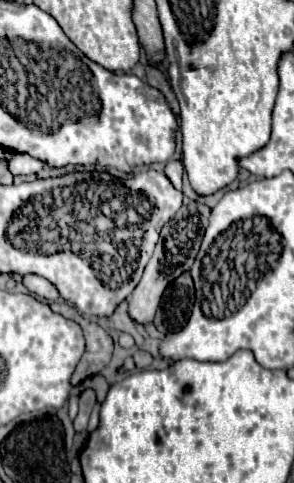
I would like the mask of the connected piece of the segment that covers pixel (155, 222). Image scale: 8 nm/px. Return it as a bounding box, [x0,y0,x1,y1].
[130,169,182,237]

